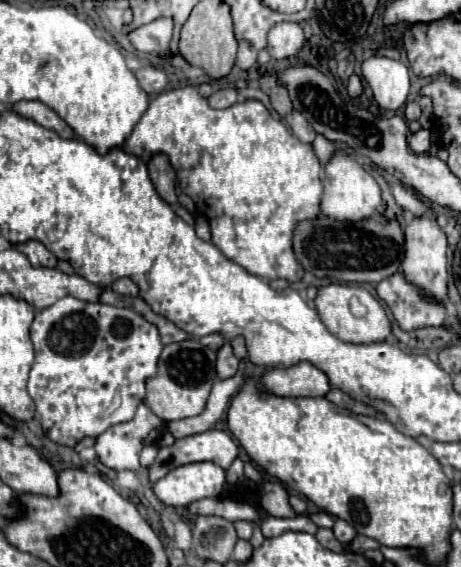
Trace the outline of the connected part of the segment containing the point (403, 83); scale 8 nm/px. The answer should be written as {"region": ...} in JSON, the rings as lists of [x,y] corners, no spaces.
{"region":[[[372,56],[362,64],[362,76],[372,86],[374,100],[384,110],[398,110],[410,90],[408,68],[400,60]]]}

